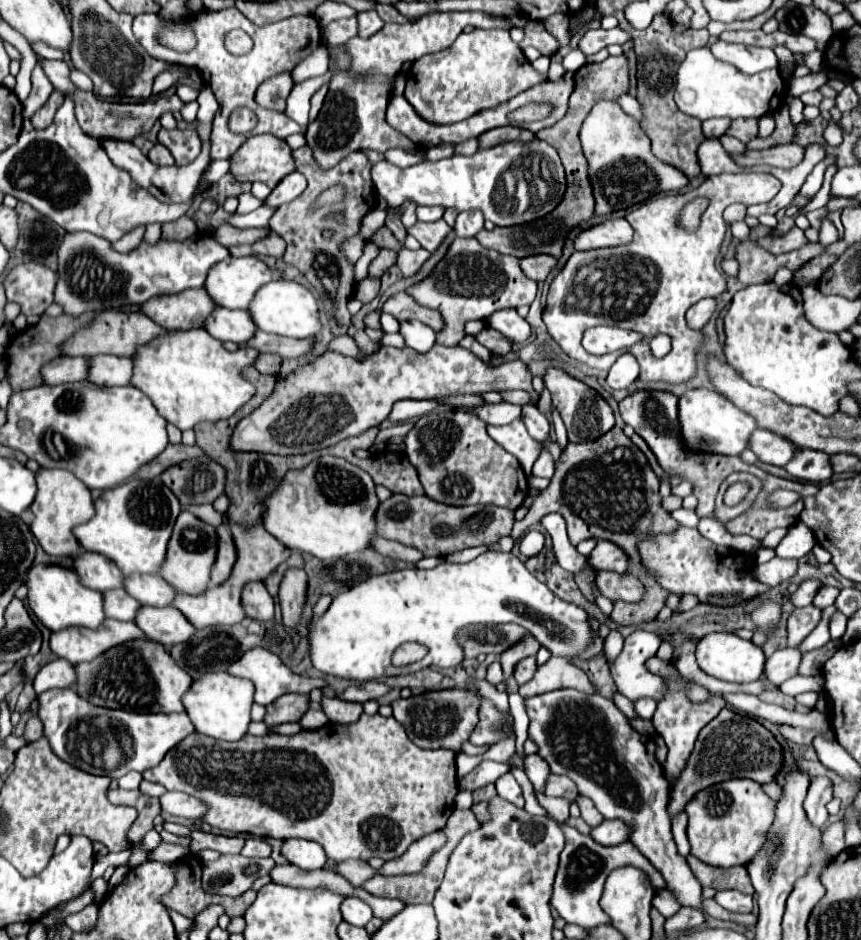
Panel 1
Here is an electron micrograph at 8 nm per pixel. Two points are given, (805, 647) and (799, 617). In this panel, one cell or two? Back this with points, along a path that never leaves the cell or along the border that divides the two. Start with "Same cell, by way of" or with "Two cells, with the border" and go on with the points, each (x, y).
Two cells, with the border (799, 648), (800, 643), (803, 640), (805, 640), (805, 638), (819, 625), (823, 610)

